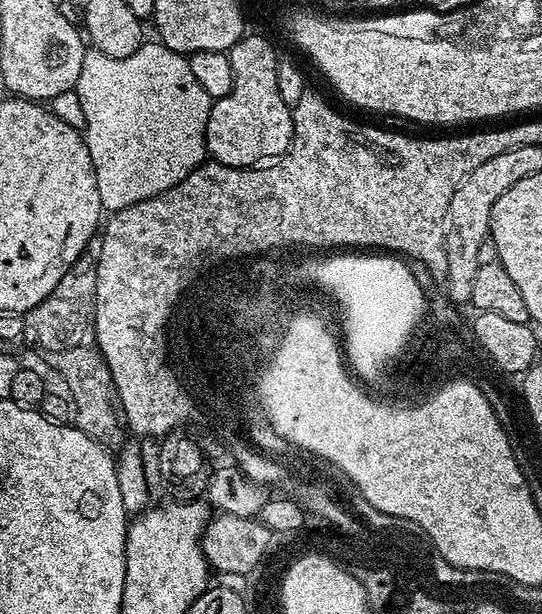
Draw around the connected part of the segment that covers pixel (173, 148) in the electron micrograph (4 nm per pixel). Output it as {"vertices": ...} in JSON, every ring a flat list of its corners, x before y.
{"vertices":[[159,40,145,41,143,46,125,58,106,56,101,50,85,49,82,72,74,87,84,117,82,133,88,144,90,160,98,180,100,205,115,212,130,208,147,198,158,196,194,172,206,158,206,124,213,99,190,72,188,58,174,52]]}

